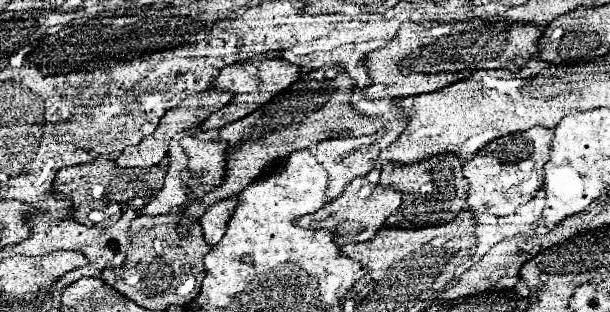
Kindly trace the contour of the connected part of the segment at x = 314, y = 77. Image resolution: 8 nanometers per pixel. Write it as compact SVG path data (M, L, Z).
M324 66L320 70L304 72L296 80L296 84L276 94L270 102L260 106L256 112L222 126L218 130L216 140L228 144L224 180L220 188L206 192L202 198L190 194L190 198L180 206L182 222L176 226L178 232L182 236L188 234L192 222L198 222L212 204L240 192L244 184L262 176L270 162L276 162L294 150L316 146L326 138L348 138L348 136L362 136L362 134L376 132L380 128L380 120L370 120L366 116L360 116L350 106L352 84L354 80L348 78L344 72L340 72L340 68L336 66Z

